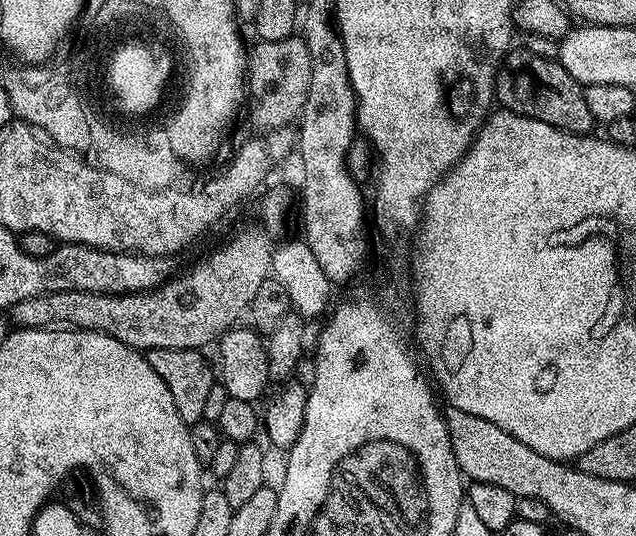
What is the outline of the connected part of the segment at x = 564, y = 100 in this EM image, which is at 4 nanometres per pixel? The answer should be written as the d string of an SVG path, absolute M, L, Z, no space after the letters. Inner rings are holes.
M512 51L505 58L505 68L500 72L495 83L495 95L498 104L529 119L549 123L566 133L587 135L596 128L597 122L589 115L585 103L584 86L580 85L558 60L550 57L538 57L526 51Z

